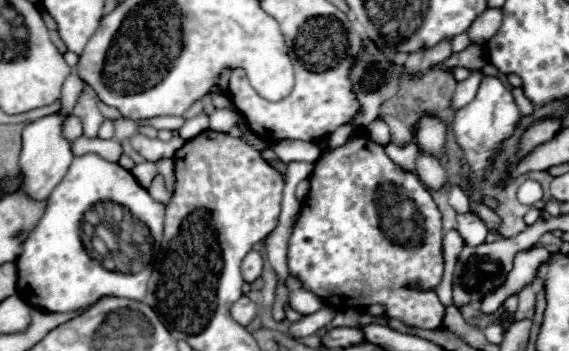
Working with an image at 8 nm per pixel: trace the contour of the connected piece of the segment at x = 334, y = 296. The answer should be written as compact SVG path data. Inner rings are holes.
M355 133L347 143L333 147L319 157L309 183L309 195L303 201L289 239L289 275L295 277L305 291L311 291L337 309L381 303L389 317L421 329L439 329L445 307L435 293L425 293L421 289L435 287L441 281L443 223L429 189L417 179L417 175L397 167L385 155L383 145L371 141L365 133ZM413 281L417 281L421 289L409 289L409 283Z

